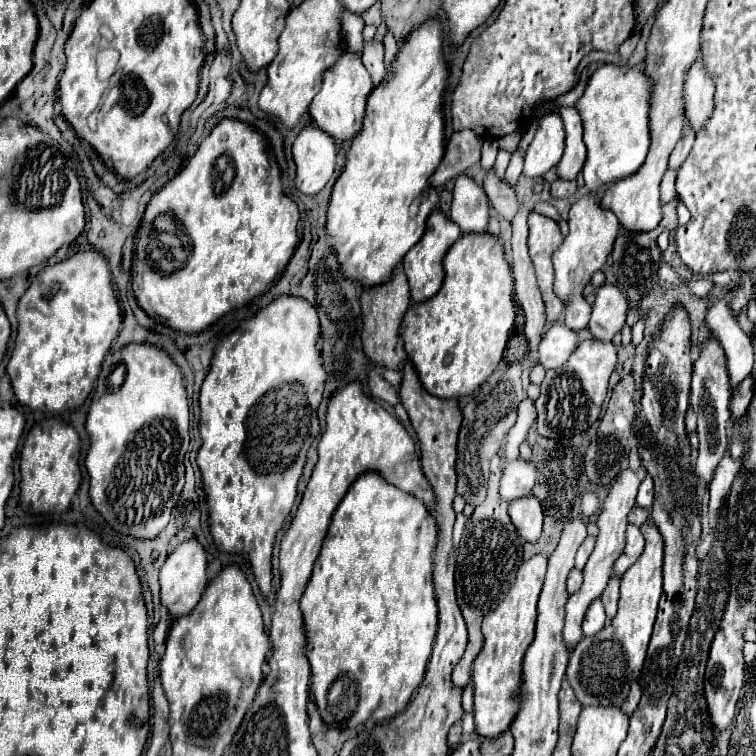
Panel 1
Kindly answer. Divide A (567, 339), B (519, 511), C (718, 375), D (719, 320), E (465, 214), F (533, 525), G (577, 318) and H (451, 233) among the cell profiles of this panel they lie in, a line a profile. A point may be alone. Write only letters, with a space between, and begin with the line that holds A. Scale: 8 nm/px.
A
B F
C
D
E
G
H

